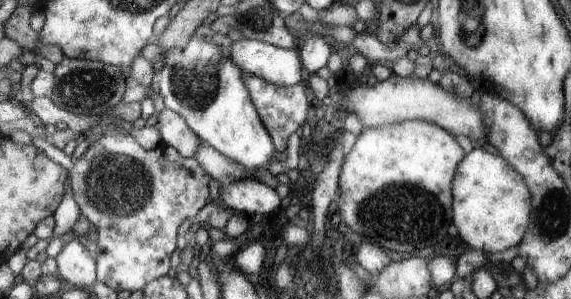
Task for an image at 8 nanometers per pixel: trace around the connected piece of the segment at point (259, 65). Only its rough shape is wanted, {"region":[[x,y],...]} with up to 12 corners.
{"region":[[256,39],[234,42],[230,60],[281,87],[300,84],[302,58]]}

